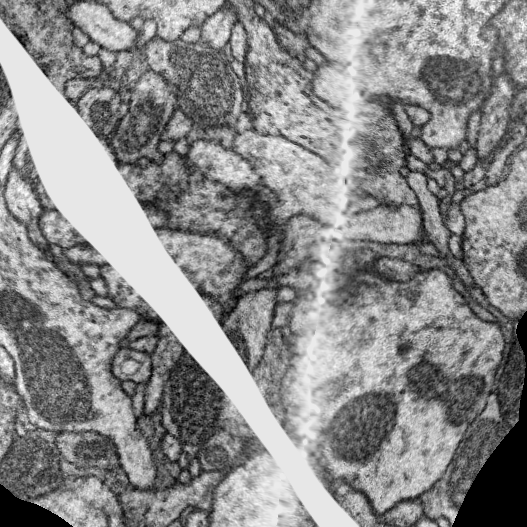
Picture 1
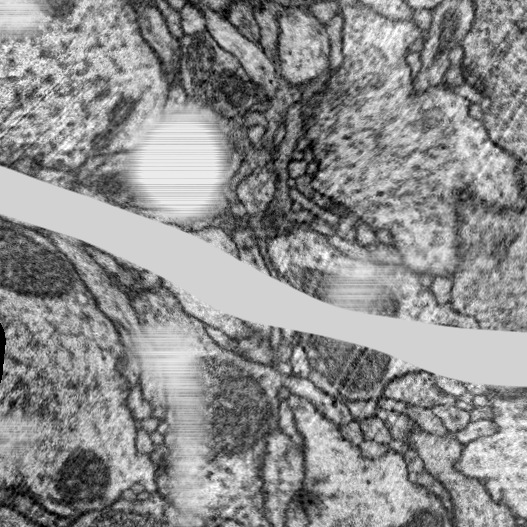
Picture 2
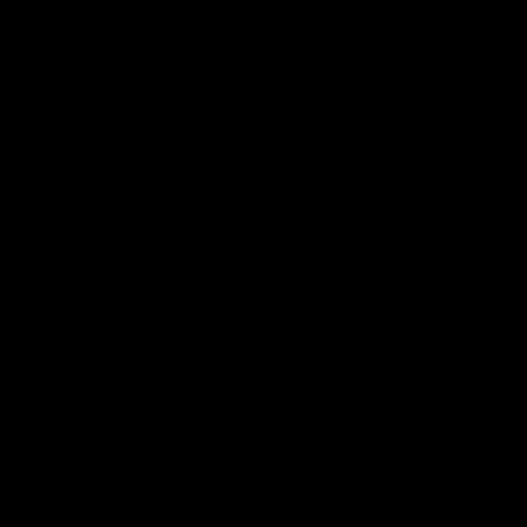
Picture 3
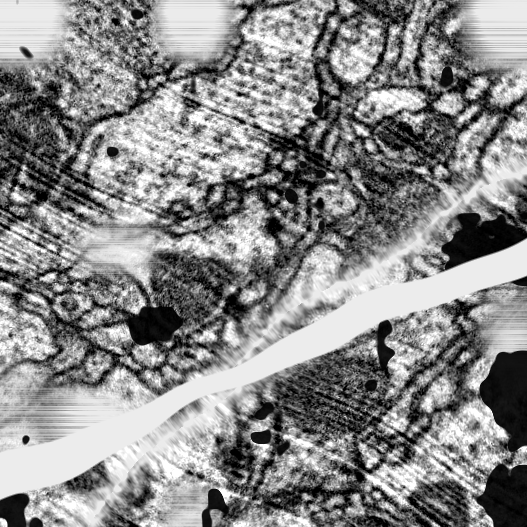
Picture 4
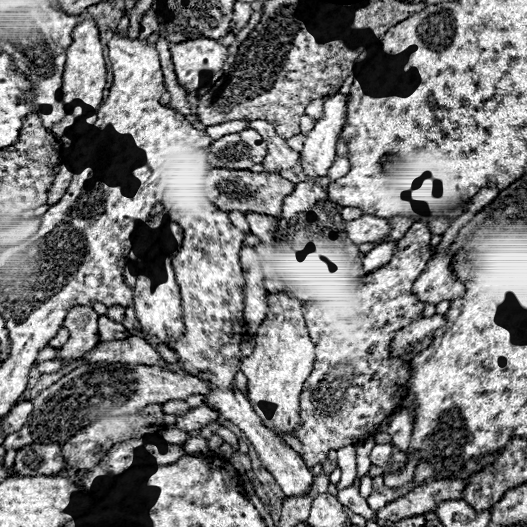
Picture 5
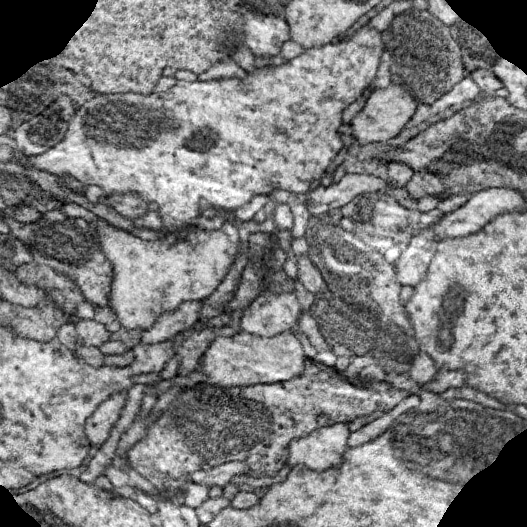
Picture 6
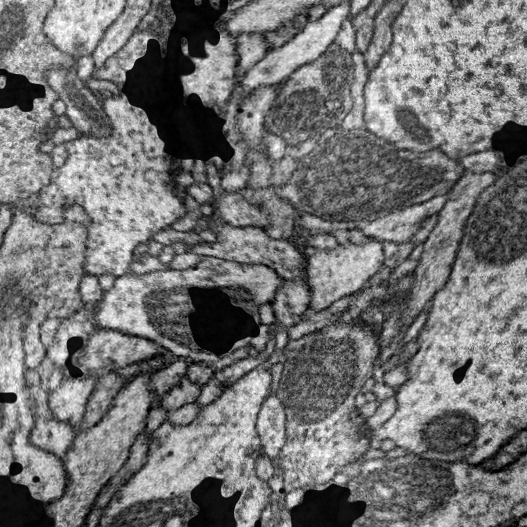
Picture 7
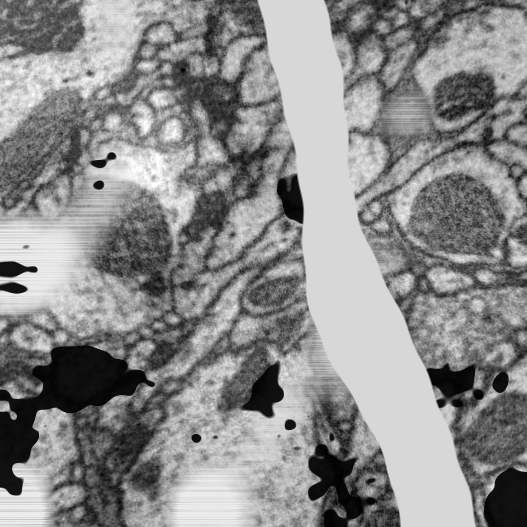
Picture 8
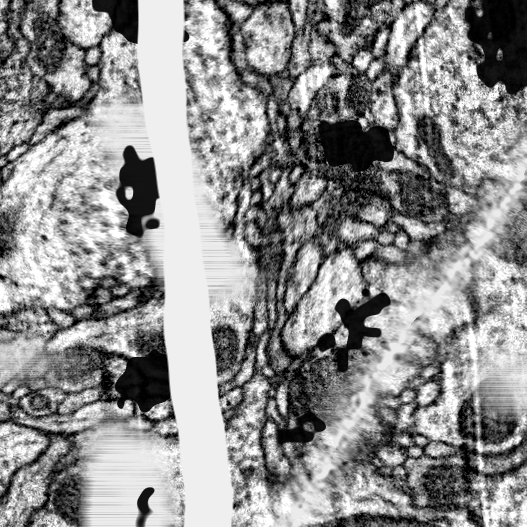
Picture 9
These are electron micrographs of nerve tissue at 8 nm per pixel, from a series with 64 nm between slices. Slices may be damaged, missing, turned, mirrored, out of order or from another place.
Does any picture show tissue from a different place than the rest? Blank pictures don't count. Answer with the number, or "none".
8

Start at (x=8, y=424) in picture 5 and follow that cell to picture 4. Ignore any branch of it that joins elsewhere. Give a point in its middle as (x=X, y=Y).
(x=82, y=271)

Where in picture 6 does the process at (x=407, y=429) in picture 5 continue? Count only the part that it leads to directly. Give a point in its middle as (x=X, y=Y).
(x=245, y=500)

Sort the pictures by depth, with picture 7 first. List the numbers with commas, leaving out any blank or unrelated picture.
7, 2, 4, 9, 6, 1, 5

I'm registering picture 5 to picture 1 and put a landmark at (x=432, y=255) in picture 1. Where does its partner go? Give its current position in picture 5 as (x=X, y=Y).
(x=277, y=509)

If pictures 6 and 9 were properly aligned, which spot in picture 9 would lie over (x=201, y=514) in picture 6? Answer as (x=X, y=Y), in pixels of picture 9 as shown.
(x=407, y=428)

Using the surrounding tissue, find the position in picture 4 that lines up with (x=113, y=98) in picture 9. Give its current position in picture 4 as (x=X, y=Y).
(x=247, y=60)

